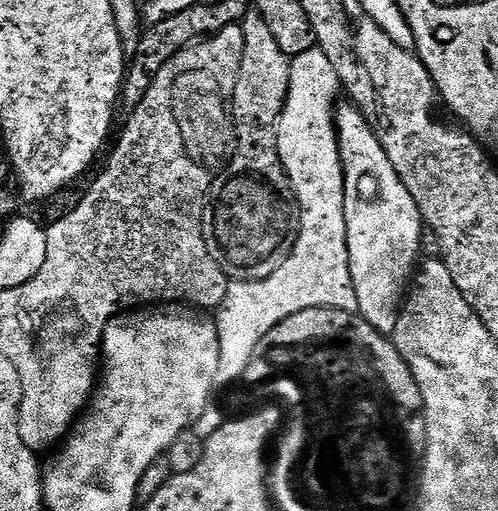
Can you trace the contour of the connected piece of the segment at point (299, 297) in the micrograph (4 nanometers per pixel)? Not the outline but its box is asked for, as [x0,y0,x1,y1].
[213,96,358,389]

